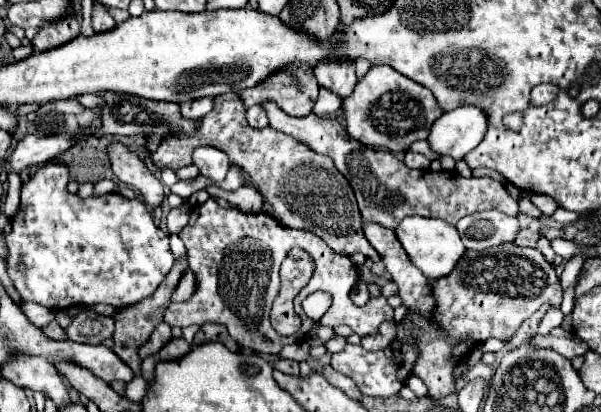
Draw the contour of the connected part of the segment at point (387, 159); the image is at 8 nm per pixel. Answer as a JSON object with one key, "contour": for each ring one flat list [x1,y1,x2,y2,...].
{"contour":[[273,102,263,104,263,108,267,110,271,128,285,132,293,136,295,140,307,144,311,150,333,158,337,170,351,182,355,190,363,222,371,220,371,222,379,222,395,230,399,220,403,220,403,216,413,216,413,214,427,216,427,218,441,218,451,226,455,226,463,216,471,212,479,212,479,210,495,208,509,216,519,214,517,200,507,192,507,188,501,182,489,176,463,178,459,172,411,170,393,152,375,150,375,148,361,144,359,140,353,140,351,136,347,136,345,128,333,118,317,116,313,112,303,118,293,118,285,114,283,110,279,110,277,104]]}

